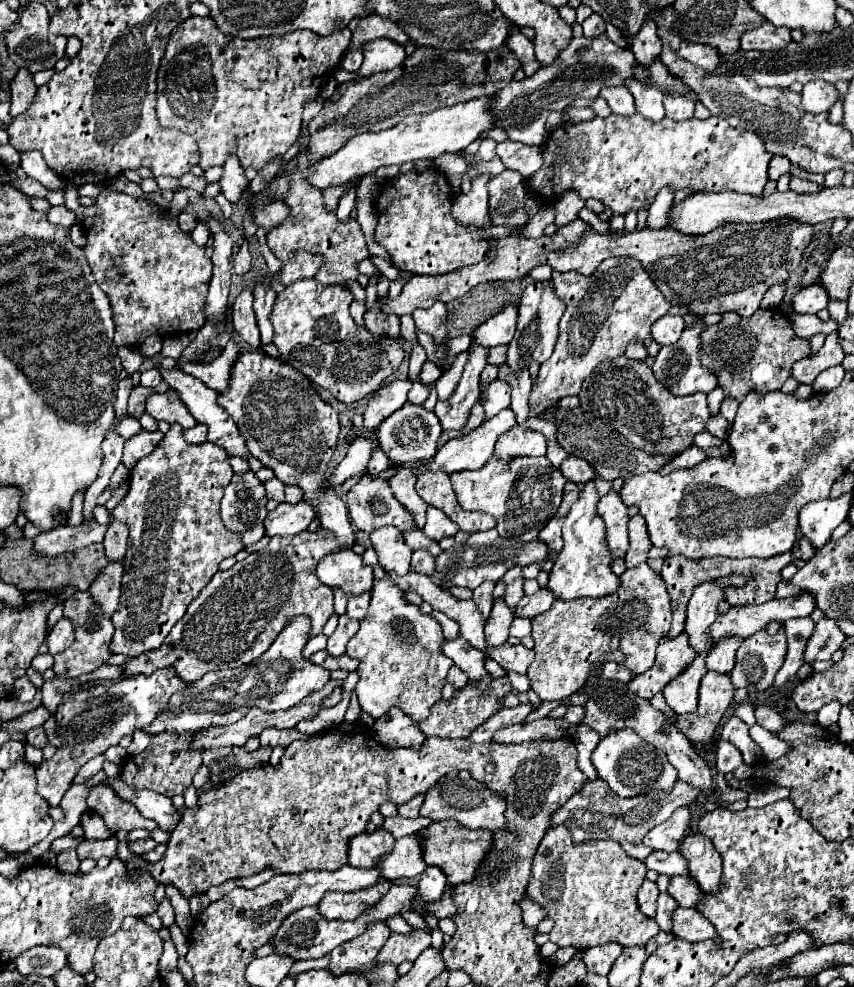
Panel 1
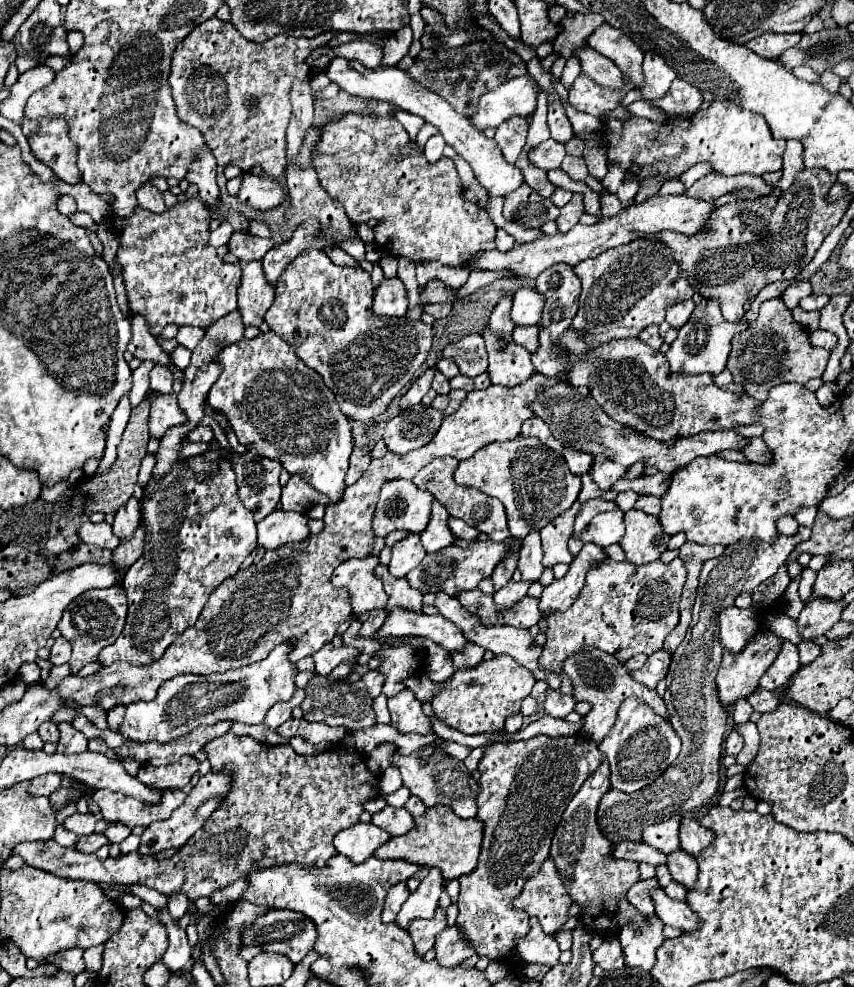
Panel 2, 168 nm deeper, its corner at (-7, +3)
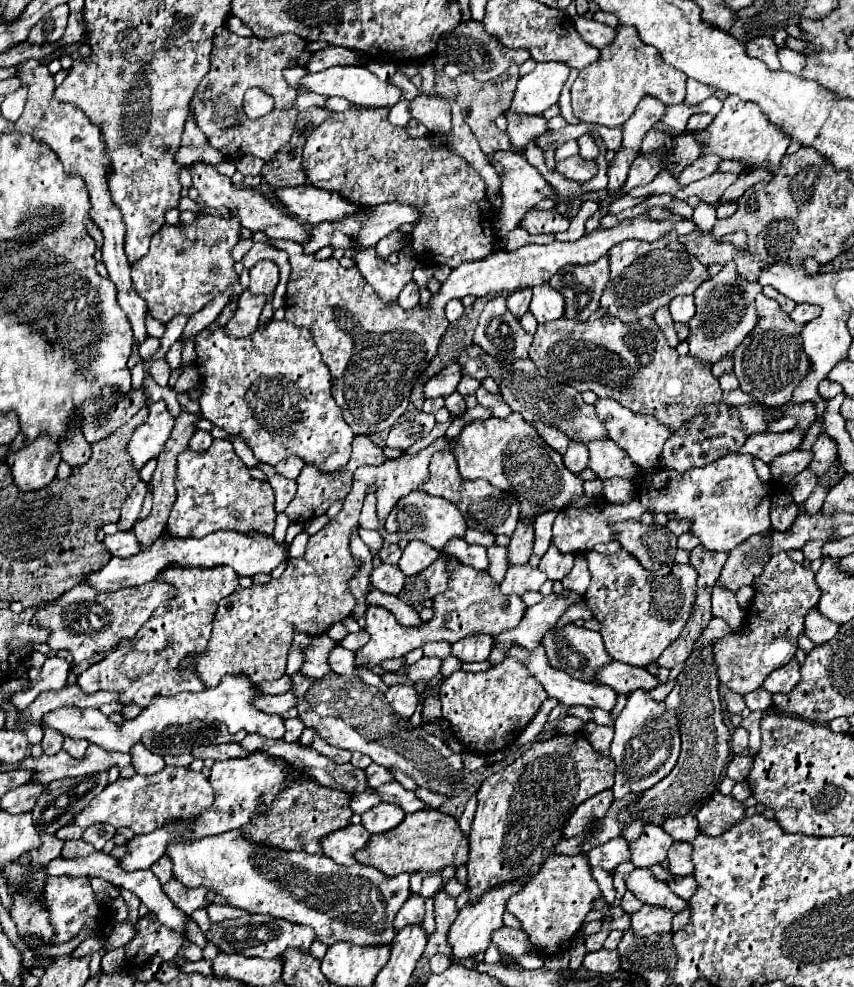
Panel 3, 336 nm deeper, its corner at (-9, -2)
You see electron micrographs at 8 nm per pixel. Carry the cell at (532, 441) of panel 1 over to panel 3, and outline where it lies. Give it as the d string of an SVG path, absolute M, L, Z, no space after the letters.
M535 421L533 423L533 427L537 429L537 433L557 451L557 453L565 453L567 451L567 445L569 445L569 437L563 433L563 431L559 431L559 429L555 429L555 427L551 427L551 425L545 425L545 423L541 423L541 421Z

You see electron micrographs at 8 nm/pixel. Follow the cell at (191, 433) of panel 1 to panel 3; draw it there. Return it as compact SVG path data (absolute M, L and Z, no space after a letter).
M195 431L191 441L189 441L189 447L193 451L197 451L197 453L203 453L203 451L207 451L211 447L211 441L213 441L213 437L211 437L209 431Z

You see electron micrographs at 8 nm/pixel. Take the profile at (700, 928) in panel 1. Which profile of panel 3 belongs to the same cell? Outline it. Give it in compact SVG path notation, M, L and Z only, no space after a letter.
M633 869L625 877L627 891L631 891L639 901L655 905L655 907L669 907L675 913L679 913L685 907L685 901L681 897L675 897L667 883L657 881L653 871L649 869Z

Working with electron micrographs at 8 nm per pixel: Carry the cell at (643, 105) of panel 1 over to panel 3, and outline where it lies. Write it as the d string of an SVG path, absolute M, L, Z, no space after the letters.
M581 15L573 17L573 25L579 31L579 35L593 47L603 49L605 45L609 45L615 39L615 29L607 27L603 23L597 23L593 19L585 19Z

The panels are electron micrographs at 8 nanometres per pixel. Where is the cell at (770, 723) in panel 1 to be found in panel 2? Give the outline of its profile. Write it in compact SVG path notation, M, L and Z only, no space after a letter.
M757 690L757 692L753 692L751 696L747 696L747 700L749 700L749 704L753 706L753 710L755 710L755 712L761 712L761 714L773 712L773 710L777 710L777 706L779 706L777 696L775 696L773 692L769 692L769 690Z

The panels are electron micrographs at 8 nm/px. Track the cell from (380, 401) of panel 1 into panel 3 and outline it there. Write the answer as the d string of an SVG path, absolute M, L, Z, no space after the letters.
M451 363L441 373L431 377L425 385L425 397L447 397L449 393L455 393L459 381L463 377L463 369L459 363Z

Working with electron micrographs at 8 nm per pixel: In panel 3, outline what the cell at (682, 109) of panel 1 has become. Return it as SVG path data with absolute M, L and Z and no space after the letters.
M687 79L687 97L685 103L687 105L697 105L701 101L705 101L707 97L711 97L715 93L715 89L711 89L709 85L703 85L695 79Z

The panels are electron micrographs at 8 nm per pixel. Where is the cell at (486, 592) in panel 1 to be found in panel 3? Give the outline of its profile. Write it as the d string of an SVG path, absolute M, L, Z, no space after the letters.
M519 521L509 543L509 565L527 563L533 553L533 541L535 541L535 523Z

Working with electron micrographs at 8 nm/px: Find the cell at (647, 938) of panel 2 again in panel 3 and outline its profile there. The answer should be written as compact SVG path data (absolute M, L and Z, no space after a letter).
M643 905L637 913L631 915L631 929L639 937L649 937L653 933L671 931L673 921L671 909L659 909L653 905Z

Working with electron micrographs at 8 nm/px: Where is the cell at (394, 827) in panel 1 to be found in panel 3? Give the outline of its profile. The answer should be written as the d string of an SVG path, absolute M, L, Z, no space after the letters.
M379 803L377 807L371 807L369 811L365 811L361 815L361 823L369 833L385 833L395 829L401 821L403 821L405 813L401 807L393 805L393 803Z

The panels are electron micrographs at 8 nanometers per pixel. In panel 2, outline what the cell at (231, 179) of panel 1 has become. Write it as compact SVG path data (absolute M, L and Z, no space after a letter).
M243 172L241 188L237 192L237 200L257 208L257 210L267 210L285 200L285 192L277 180L267 178L267 176L253 176L251 172Z

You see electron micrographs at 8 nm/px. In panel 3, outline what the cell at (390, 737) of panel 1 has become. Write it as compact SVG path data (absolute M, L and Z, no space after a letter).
M393 685L387 689L385 697L391 703L391 707L403 717L411 717L419 705L419 697L413 685Z

